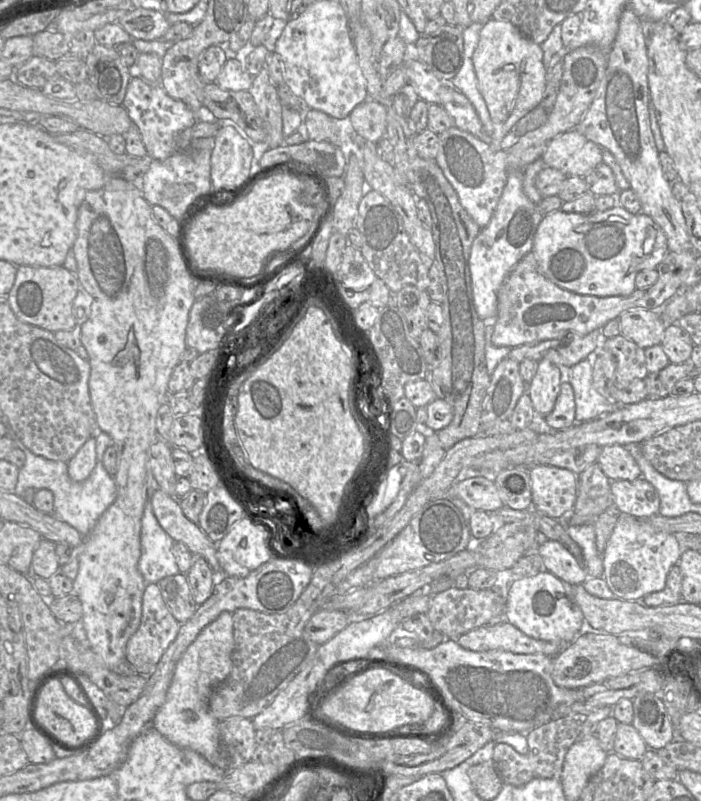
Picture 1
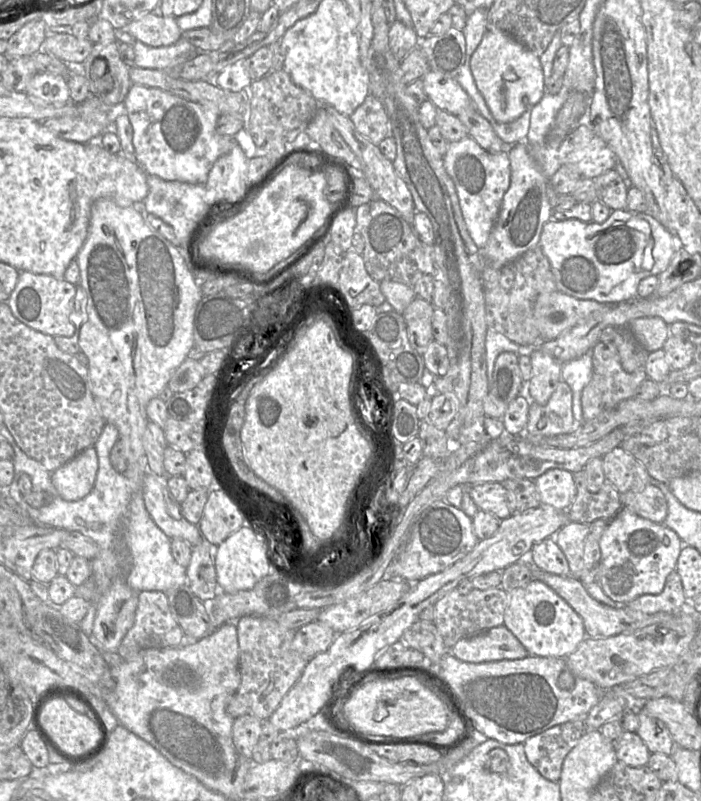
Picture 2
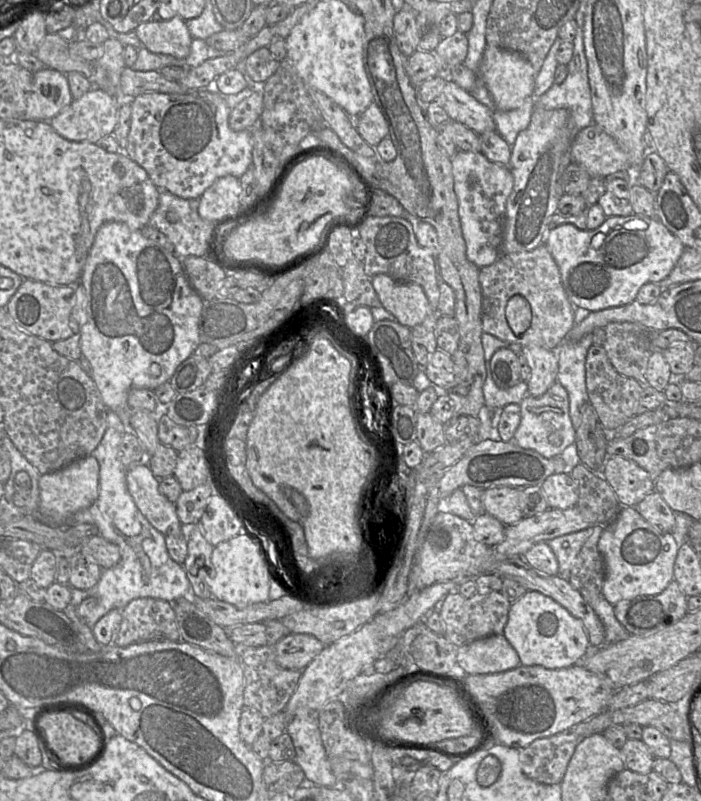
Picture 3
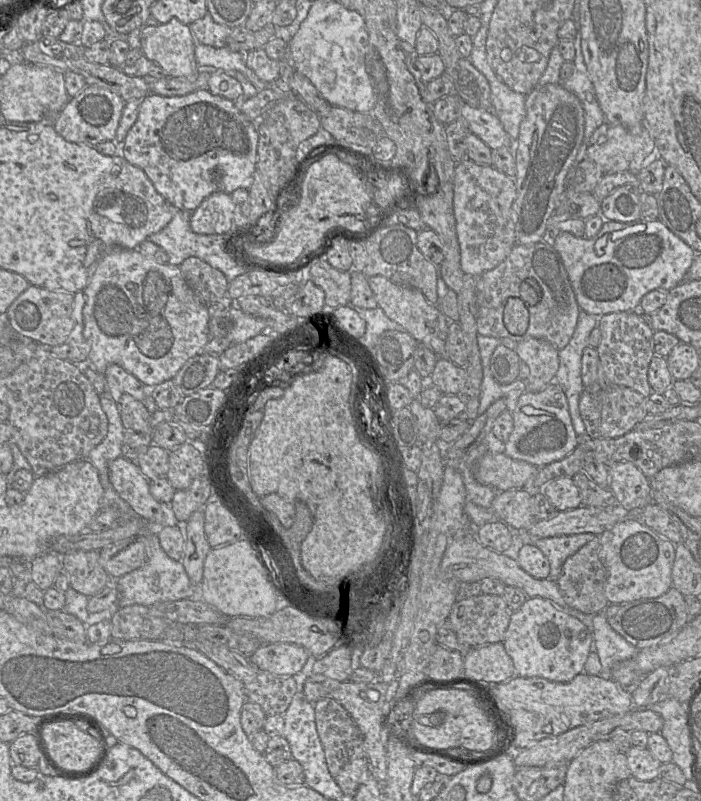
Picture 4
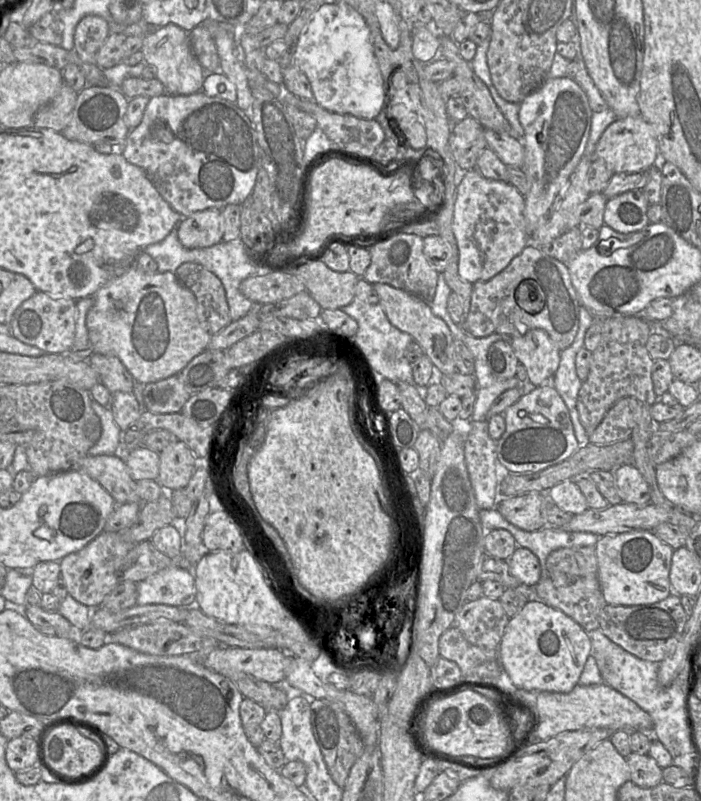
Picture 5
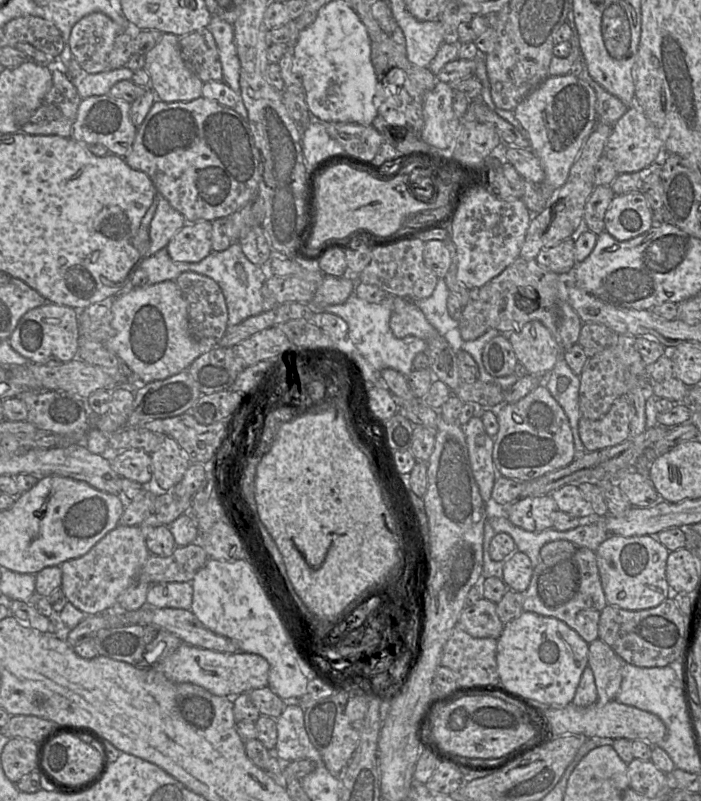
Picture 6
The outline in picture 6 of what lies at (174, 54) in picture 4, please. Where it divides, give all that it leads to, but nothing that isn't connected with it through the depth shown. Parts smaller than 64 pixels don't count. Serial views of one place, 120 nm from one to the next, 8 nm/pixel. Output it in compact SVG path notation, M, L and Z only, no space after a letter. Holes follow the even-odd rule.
M163 33L155 47L145 54L144 69L150 76L149 88L156 94L156 99L166 103L189 102L202 96L203 82L183 60L179 39L174 34Z

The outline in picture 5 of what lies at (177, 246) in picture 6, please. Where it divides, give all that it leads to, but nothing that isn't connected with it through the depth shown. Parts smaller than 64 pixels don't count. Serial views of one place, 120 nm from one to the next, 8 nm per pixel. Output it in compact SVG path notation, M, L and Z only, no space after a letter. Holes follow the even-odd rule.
M209 208L192 213L177 225L177 236L185 248L206 248L218 244L223 236L221 209Z

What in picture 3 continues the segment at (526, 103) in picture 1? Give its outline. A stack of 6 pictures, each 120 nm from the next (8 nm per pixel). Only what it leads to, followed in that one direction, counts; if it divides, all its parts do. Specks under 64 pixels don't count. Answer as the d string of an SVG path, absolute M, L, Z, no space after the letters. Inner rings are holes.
M486 45L478 77L481 76L499 110L514 110L528 97L534 97L536 75L530 62L519 53Z

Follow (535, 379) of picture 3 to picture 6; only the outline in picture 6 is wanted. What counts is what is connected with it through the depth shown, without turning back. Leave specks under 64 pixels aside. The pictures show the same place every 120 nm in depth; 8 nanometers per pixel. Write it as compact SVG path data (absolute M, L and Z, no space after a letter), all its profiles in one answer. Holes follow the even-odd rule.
M537 320L529 321L509 335L518 362L536 377L546 377L556 365L562 349L551 332Z

